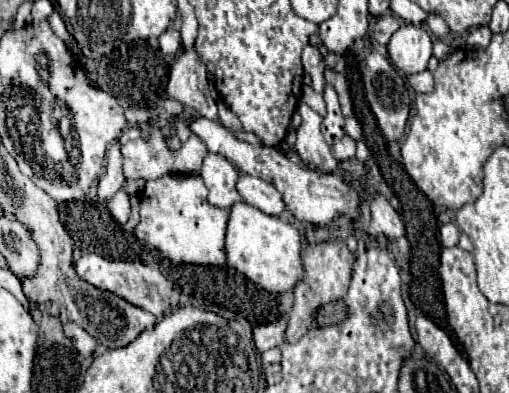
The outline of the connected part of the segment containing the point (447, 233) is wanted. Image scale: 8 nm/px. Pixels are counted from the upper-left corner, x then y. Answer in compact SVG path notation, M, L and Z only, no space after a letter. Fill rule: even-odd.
M446 223L440 227L440 241L444 247L454 247L458 243L458 237L460 237L460 231L454 223Z

